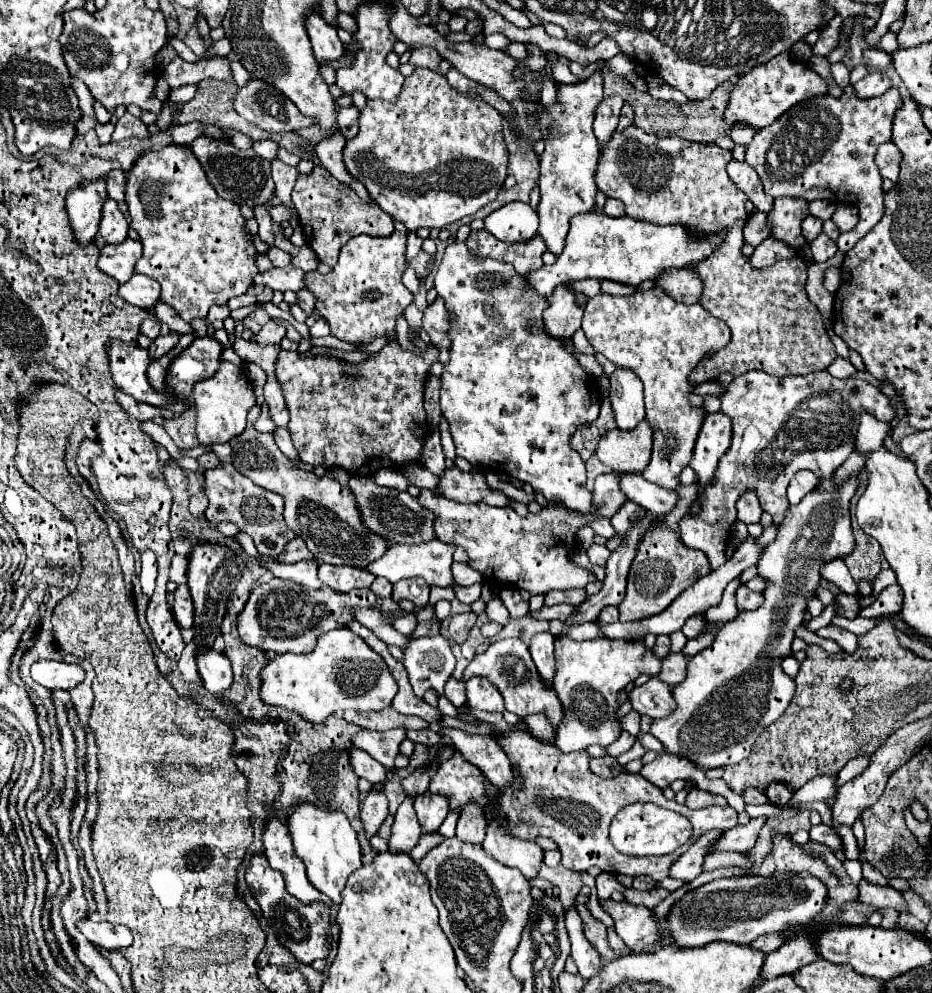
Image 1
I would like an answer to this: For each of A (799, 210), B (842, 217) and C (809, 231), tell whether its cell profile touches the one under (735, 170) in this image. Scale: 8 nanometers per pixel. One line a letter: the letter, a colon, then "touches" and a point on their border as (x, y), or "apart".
A: touches (772, 206)
B: apart
C: apart

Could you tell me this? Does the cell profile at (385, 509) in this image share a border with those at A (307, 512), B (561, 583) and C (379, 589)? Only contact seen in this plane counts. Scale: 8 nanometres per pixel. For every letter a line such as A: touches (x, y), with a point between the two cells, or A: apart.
A: touches (363, 520)
B: touches (432, 512)
C: apart

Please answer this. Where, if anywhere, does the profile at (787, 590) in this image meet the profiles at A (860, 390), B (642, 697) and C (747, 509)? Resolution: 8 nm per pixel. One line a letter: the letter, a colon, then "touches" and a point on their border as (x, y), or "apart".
A: touches (784, 514)
B: touches (673, 710)
C: apart

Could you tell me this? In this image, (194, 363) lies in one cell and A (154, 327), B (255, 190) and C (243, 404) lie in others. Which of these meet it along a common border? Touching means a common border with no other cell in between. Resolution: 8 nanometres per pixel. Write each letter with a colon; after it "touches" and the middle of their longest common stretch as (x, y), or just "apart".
A: apart
B: apart
C: touches (207, 378)

